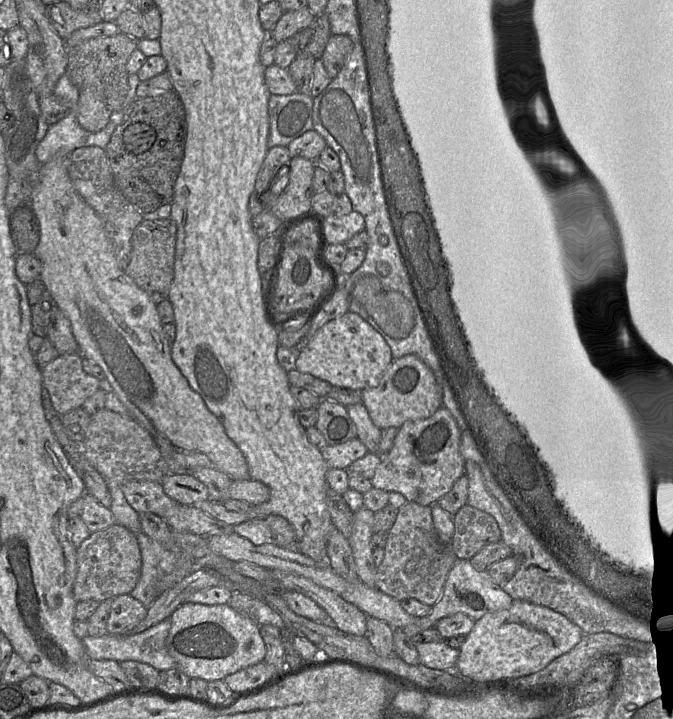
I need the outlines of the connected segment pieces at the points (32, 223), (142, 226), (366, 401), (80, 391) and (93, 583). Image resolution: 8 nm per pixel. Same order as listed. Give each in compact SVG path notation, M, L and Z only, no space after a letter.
M22 205L10 213L10 233L21 253L33 254L40 238L39 223L30 205Z
M170 219L142 220L131 238L131 259L125 273L146 292L168 293L173 278L176 250L176 224Z
M408 354L393 359L377 386L362 390L362 403L380 430L400 428L408 420L432 416L442 406L442 389L431 369L417 356Z
M80 353L60 354L41 366L42 386L48 391L52 407L59 415L80 408L100 388L99 380L83 370L82 358Z
M113 524L91 533L77 548L77 575L73 585L75 601L102 602L118 595L130 594L141 575L142 558L135 535L125 527Z

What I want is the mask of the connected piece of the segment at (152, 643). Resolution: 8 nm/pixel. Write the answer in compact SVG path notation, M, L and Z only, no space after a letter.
M170 617L151 626L150 628L133 635L90 636L81 639L86 654L93 660L114 660L117 662L132 660L149 664L158 671L178 667L177 662L168 653L166 639L171 627Z

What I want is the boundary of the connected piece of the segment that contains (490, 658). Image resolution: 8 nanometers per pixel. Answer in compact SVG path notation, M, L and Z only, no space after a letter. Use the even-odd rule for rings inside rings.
M514 600L509 608L487 613L475 621L472 630L459 649L455 670L458 671L459 676L474 682L501 677L517 679L542 670L556 658L569 652L582 640L583 636L584 633L580 627L564 615L544 606Z

